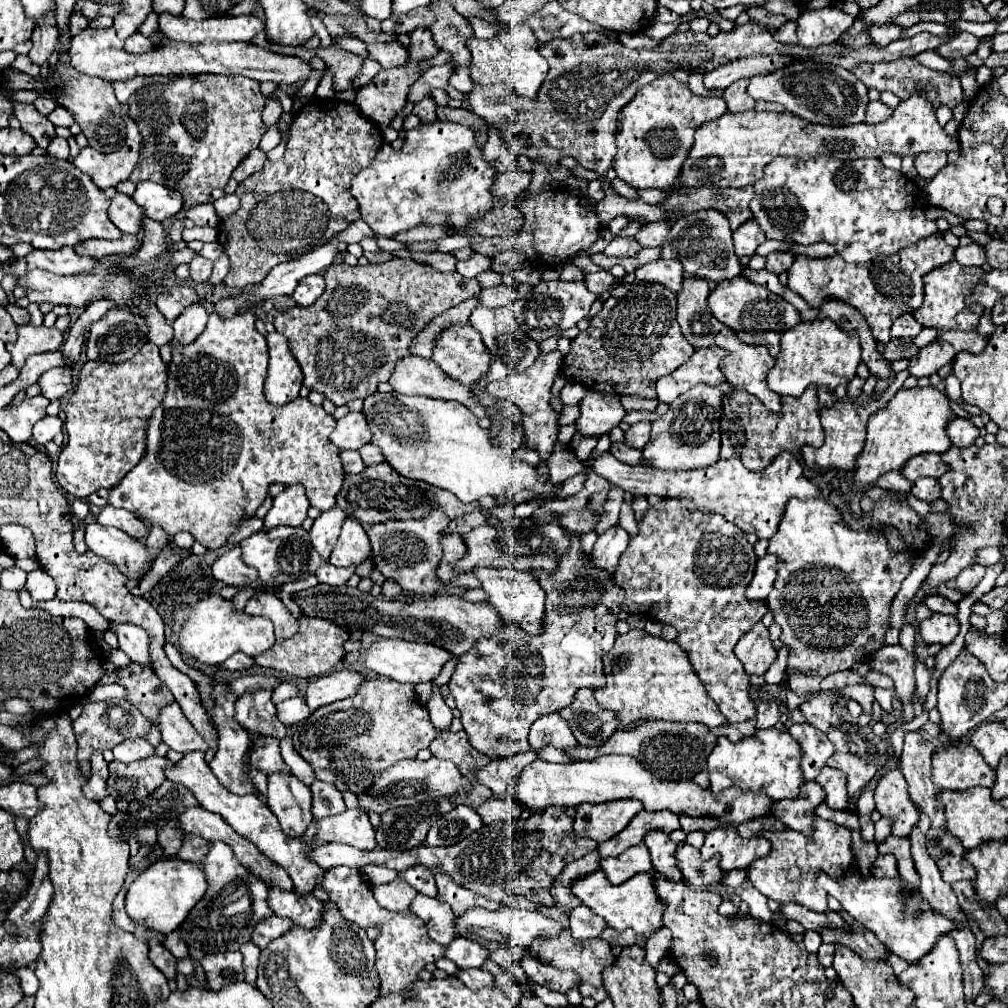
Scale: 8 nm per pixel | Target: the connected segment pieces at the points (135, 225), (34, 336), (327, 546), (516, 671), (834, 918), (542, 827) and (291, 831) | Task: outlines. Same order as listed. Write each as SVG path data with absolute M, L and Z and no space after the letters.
M116 193L116 197L112 199L112 205L108 209L108 215L112 219L112 223L128 235L140 235L140 223L144 221L144 209L134 203L128 195Z
M22 325L18 329L18 341L12 345L8 343L6 349L12 355L12 365L16 369L20 369L20 367L24 367L24 363L30 355L56 351L56 349L60 349L62 343L64 343L64 335L56 327Z
M334 505L328 511L322 511L314 519L314 525L310 529L310 533L312 533L312 545L314 545L314 549L324 559L330 557L330 551L332 551L338 535L340 535L340 527L342 527L344 519L346 519L346 513L340 511L338 505Z
M570 531L568 535L572 545L570 551L560 559L560 567L556 569L556 573L546 575L544 571L532 571L532 575L540 581L542 589L548 595L544 633L532 637L522 629L504 629L490 639L480 639L474 649L458 659L454 675L448 683L470 745L490 759L506 759L516 753L528 751L528 729L540 715L556 713L568 707L580 687L600 689L606 683L606 677L602 673L602 655L608 653L616 641L616 613L620 611L624 591L608 573L592 567L592 557L584 557L580 553L580 535Z
M786 903L786 905L780 905L782 913L788 917L788 919L794 919L798 921L800 925L804 925L804 929L812 929L816 933L822 933L824 929L830 929L830 927L842 927L842 929L850 929L840 915L836 913L814 913L806 907L800 907L796 903Z
M548 807L542 813L534 813L528 819L484 825L480 831L468 835L466 839L450 847L420 845L412 851L384 851L384 849L360 851L342 843L326 843L314 847L310 857L324 869L332 869L338 865L356 867L356 869L362 869L366 865L384 865L400 873L406 871L408 867L424 865L434 875L444 873L450 879L454 879L454 883L488 899L492 897L494 901L508 907L516 909L538 909L540 905L552 907L554 899L550 895L550 887L560 869L564 869L566 863L570 863L572 859L580 859L582 855L598 847L598 843L592 843L592 839L580 839L574 833L572 829L574 817L576 809Z
M294 775L268 777L268 807L278 817L284 833L292 839L302 837L308 823L312 823L312 793Z

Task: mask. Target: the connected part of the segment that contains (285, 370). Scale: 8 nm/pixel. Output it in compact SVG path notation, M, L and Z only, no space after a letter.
M270 333L266 339L270 349L270 365L264 383L264 397L268 403L280 407L298 397L302 387L302 371L292 353L288 353L288 341L284 335Z

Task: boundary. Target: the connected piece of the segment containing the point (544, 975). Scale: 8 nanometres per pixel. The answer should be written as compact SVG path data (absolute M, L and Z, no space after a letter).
M526 957L522 967L524 967L524 971L528 973L528 977L534 983L544 985L544 987L548 987L552 991L568 993L570 989L580 987L580 983L582 983L580 975L576 975L574 971L560 971L560 969L554 969L554 967L546 967L546 965L538 963L532 957Z

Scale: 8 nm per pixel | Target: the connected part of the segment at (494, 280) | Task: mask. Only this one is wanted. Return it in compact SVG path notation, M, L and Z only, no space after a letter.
M488 269L488 271L480 273L480 275L476 277L476 281L480 283L480 287L494 287L494 285L502 283L502 277L500 277L498 273L494 273L492 269Z

